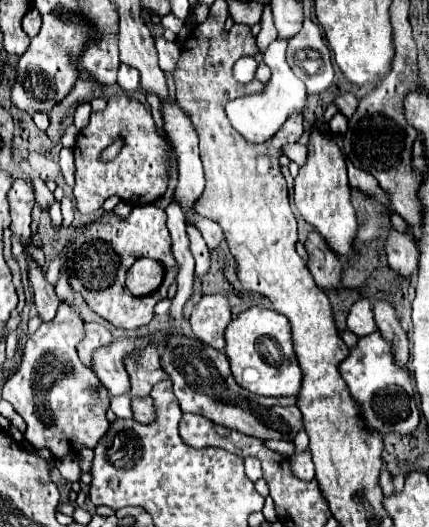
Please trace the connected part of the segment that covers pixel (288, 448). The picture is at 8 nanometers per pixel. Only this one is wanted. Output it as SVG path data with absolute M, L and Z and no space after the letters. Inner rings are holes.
M264 441L264 443L266 443L266 447L270 447L272 451L280 453L284 457L290 457L290 453L296 451L296 447L294 447L292 441Z

